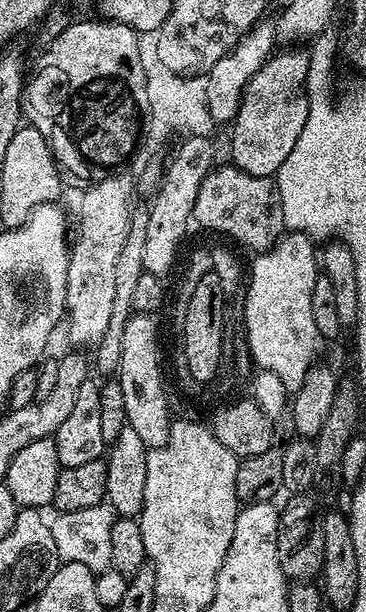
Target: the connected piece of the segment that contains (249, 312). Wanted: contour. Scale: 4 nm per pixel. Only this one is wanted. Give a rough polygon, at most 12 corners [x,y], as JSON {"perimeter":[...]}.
{"perimeter":[[312,238],[251,265],[243,323],[259,369],[294,395],[316,364]]}

